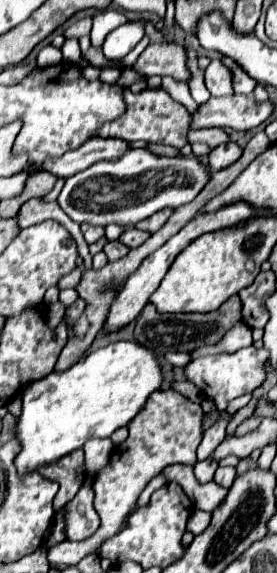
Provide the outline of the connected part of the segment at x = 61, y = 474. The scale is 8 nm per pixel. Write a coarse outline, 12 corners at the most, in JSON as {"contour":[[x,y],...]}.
{"contour":[[84,451],[56,465],[42,465],[42,477],[60,485],[54,509],[62,509],[84,483]]}

